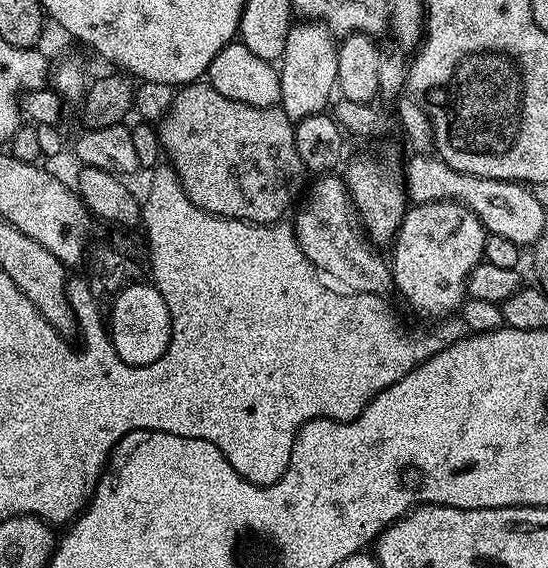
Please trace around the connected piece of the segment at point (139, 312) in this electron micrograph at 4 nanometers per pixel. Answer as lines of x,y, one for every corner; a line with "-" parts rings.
151,283
124,284
111,299
111,313
107,324
111,343
118,356
126,364
144,367
152,364
165,354
171,340
171,314
168,311
166,296

